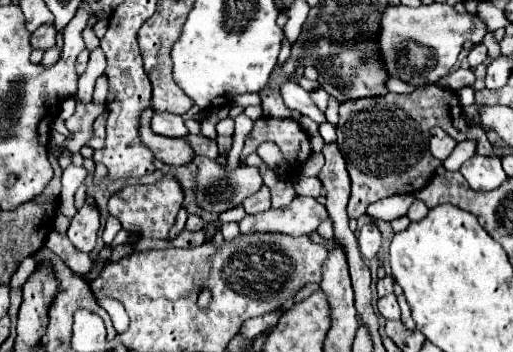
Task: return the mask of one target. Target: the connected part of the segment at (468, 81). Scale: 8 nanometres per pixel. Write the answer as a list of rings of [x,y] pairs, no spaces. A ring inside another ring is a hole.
[[[455,70],[451,74],[447,74],[443,80],[439,80],[439,86],[443,88],[461,88],[461,86],[473,86],[475,84],[475,72],[469,70]]]

